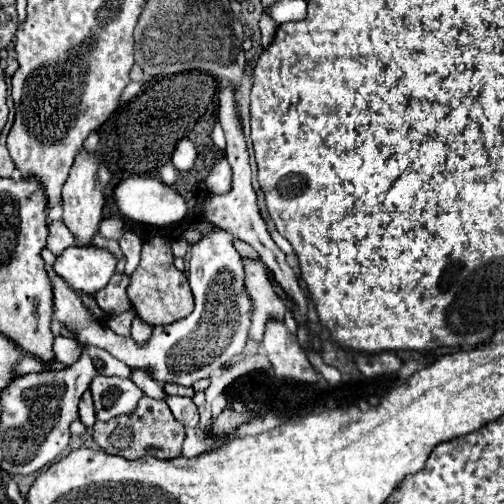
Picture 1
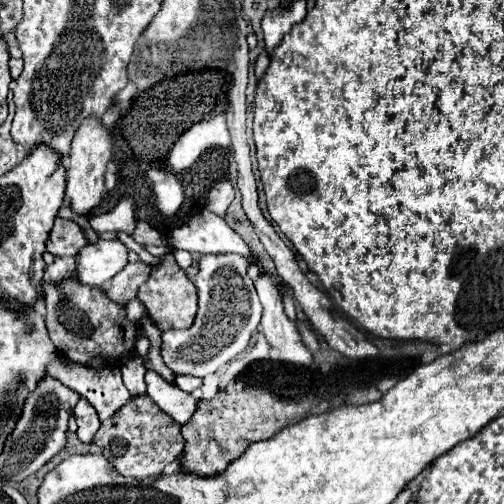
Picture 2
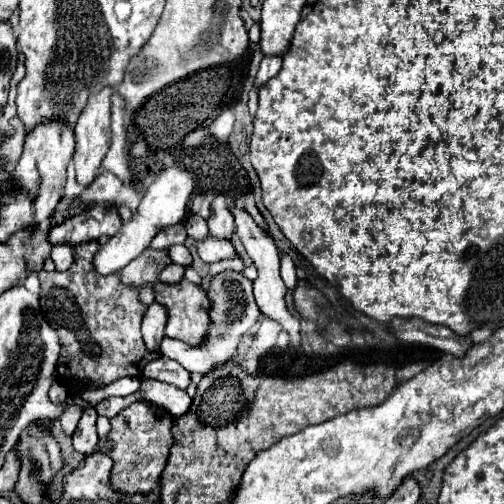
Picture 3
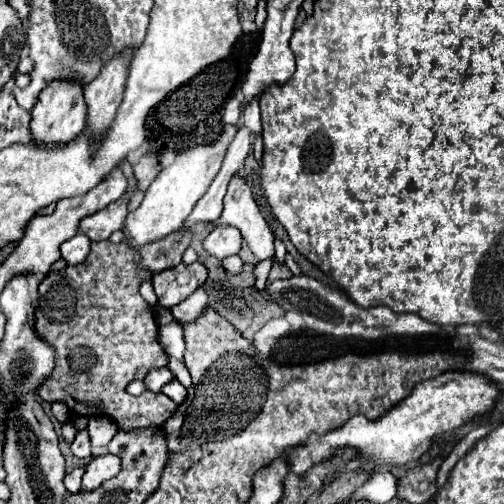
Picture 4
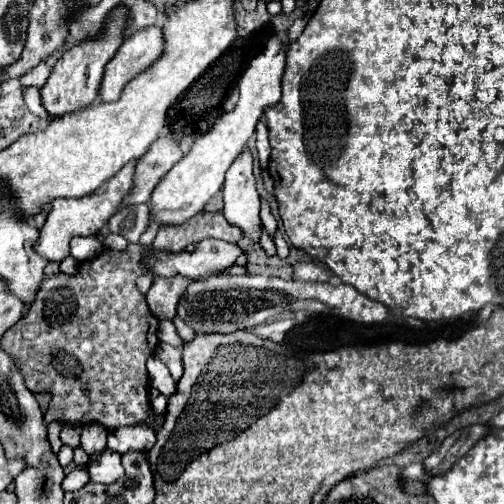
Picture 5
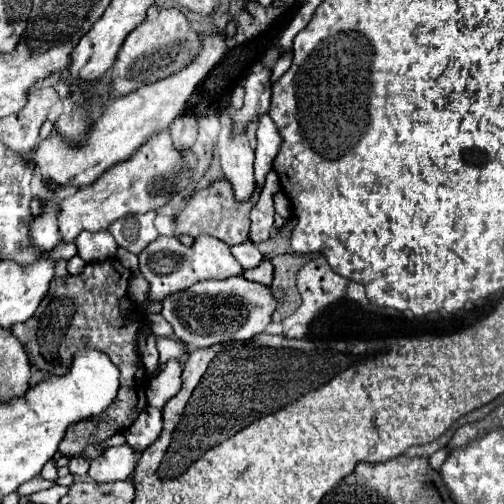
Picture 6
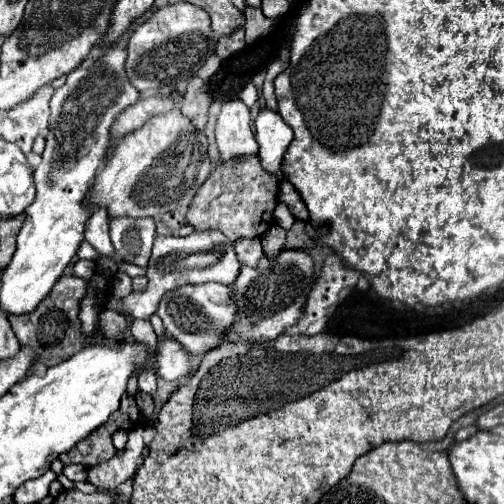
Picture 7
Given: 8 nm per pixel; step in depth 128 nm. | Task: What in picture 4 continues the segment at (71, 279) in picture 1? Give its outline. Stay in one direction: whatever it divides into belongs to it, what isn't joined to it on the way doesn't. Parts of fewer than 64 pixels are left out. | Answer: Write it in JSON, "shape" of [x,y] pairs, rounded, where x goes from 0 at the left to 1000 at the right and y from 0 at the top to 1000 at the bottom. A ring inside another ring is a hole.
{"shape":[[[444,250],[440,270],[425,286],[389,290],[389,294],[377,294],[377,298],[353,306],[349,317],[333,333],[313,341],[313,349],[290,377],[282,405],[266,421],[258,421],[246,437],[246,456],[242,456],[246,480],[254,480],[258,492],[274,496],[286,484],[317,476],[361,448],[369,429],[381,421],[385,405],[405,389],[417,361],[429,353],[429,345],[440,329],[444,306],[448,306],[456,282],[464,278],[464,270],[468,270],[468,250]]]}

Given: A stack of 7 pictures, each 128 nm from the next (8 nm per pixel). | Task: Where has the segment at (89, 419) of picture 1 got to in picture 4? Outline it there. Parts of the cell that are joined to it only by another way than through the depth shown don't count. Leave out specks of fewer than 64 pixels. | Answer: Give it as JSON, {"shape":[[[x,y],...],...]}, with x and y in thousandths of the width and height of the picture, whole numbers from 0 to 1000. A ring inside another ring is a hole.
{"shape":[[[171,849],[155,853],[155,861],[151,861],[151,869],[147,869],[139,889],[143,889],[143,901],[151,909],[167,909],[167,913],[179,909],[179,869],[175,869],[175,853]]]}

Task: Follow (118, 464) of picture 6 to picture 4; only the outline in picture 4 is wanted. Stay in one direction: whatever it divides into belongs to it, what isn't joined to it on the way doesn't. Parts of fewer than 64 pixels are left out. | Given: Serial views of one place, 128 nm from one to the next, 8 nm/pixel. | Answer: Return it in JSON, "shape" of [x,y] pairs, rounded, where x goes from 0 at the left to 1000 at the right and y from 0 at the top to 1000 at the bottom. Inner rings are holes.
{"shape":[[[210,901],[210,905],[183,909],[171,921],[159,976],[183,976],[183,972],[198,968],[206,960],[206,952],[218,952],[230,940],[234,940],[234,905]]]}

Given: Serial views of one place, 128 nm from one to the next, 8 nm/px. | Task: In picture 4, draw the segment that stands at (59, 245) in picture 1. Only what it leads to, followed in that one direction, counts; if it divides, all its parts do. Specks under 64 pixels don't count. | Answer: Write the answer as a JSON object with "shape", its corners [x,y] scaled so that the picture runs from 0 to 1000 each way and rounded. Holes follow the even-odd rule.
{"shape":[[[246,385],[238,397],[214,405],[198,421],[171,429],[171,437],[159,440],[159,460],[175,464],[179,476],[214,476],[222,460],[246,448],[246,433],[254,425],[250,405],[254,405],[254,389]]]}

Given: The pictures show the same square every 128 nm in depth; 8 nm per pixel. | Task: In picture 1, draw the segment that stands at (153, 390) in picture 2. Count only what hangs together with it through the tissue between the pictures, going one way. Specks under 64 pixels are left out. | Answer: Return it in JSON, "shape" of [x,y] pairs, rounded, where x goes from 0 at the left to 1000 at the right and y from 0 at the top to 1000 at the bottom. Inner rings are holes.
{"shape":[[[274,627],[266,631],[266,639],[262,639],[262,671],[266,675],[278,675],[278,679],[286,679],[290,671],[294,671],[294,663],[302,659],[302,647],[294,647],[286,635],[278,635]],[[329,786],[329,802],[337,806],[345,829],[369,845],[369,849],[389,849],[393,841],[393,810],[381,798],[381,790],[361,790],[361,786]]]}

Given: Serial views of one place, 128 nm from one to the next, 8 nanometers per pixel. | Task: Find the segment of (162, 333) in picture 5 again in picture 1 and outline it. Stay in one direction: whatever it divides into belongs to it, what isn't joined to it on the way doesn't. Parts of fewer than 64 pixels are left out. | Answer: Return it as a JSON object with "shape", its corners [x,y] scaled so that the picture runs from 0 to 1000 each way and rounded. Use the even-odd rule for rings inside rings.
{"shape":[[[425,452],[397,480],[381,488],[373,560],[385,583],[385,615],[365,635],[333,647],[306,647],[298,671],[274,683],[262,667],[234,667],[222,655],[198,647],[183,619],[163,603],[163,591],[135,571],[135,563],[107,548],[107,611],[111,635],[143,659],[159,683],[194,683],[234,714],[250,718],[258,734],[286,734],[313,762],[381,766],[385,758],[421,746],[433,730],[444,730],[464,706],[480,702],[492,675],[492,647],[500,623],[500,599],[484,575],[484,536],[476,508],[464,492],[464,468],[452,456]]]}

